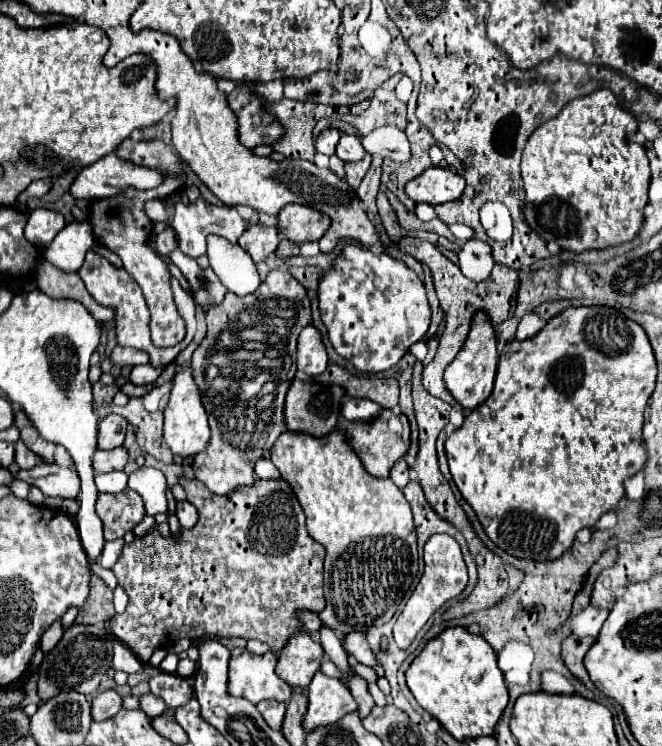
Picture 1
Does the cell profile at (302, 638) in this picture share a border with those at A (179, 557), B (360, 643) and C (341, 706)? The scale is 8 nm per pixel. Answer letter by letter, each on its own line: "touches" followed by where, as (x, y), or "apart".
A: touches (288, 638)
B: apart
C: touches (311, 679)

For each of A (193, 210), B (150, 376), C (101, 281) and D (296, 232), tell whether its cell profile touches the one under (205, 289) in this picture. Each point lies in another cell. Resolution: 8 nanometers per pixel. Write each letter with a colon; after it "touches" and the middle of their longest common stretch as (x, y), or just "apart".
A: touches (186, 254)
B: apart
C: touches (192, 298)
D: apart

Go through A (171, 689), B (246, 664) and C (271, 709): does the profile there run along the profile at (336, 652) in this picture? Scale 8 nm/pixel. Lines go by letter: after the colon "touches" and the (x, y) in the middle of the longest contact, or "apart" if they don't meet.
A: apart
B: apart
C: apart

